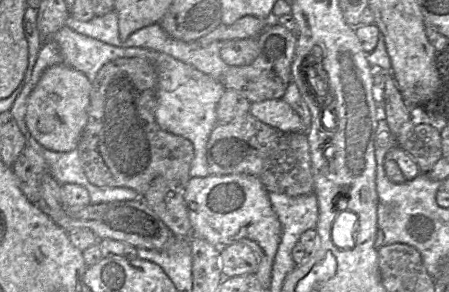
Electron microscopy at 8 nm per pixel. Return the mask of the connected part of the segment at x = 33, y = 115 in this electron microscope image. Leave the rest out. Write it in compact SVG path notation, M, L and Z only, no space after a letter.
M64 63L47 68L27 100L25 122L32 137L51 151L77 149L88 122L91 89L92 84L84 73Z

